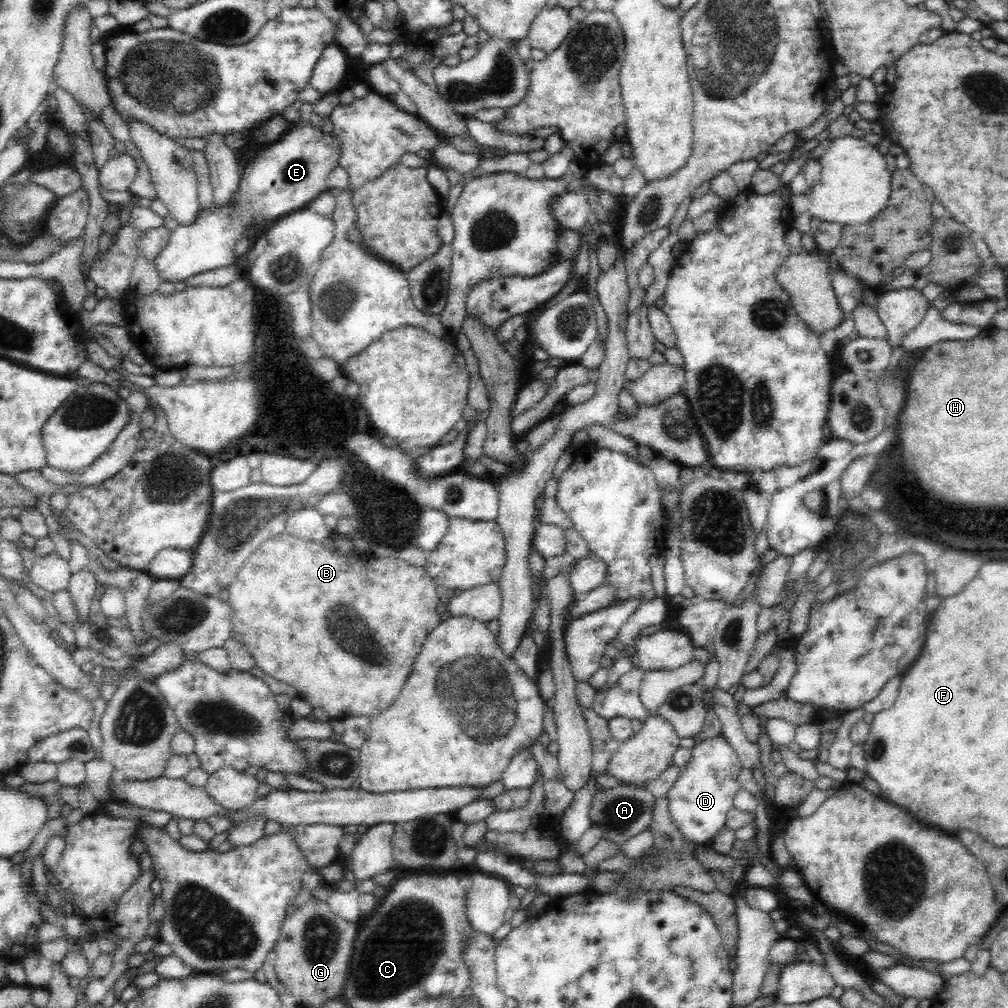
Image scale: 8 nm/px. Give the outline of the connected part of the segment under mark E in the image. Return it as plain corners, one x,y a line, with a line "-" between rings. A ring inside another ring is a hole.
301,124
288,129
279,141
260,148
242,167
237,193
227,205
220,208
203,206
192,224
179,224
171,232
167,246
152,262
160,273
161,281
177,284
202,272
235,265
238,240
252,235
252,229
262,231
274,219
308,207
320,193
328,190
326,179
339,165
339,154
335,134
328,135
320,127

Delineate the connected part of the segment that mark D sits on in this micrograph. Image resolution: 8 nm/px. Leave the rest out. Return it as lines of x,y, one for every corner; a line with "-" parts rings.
723,736
708,738
692,747
690,762
680,768
680,776
665,794
668,812
686,843
709,843
719,832
718,828
725,825
725,816
733,807
738,788
741,788
738,775
742,768
736,751

